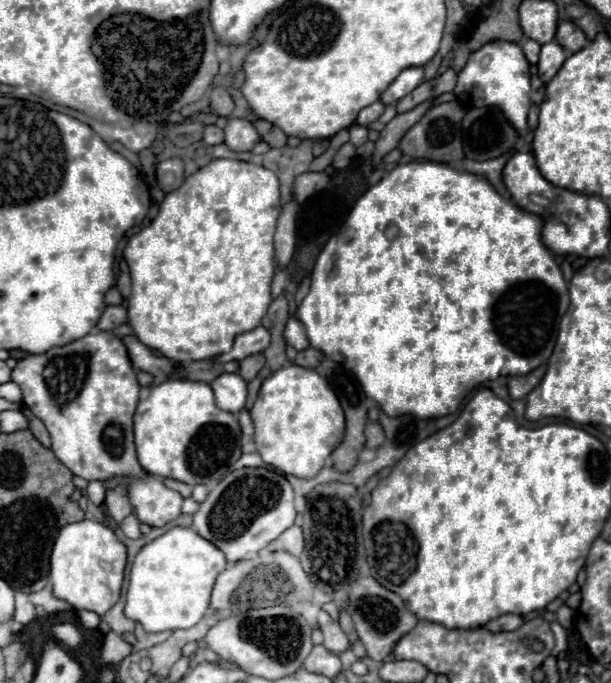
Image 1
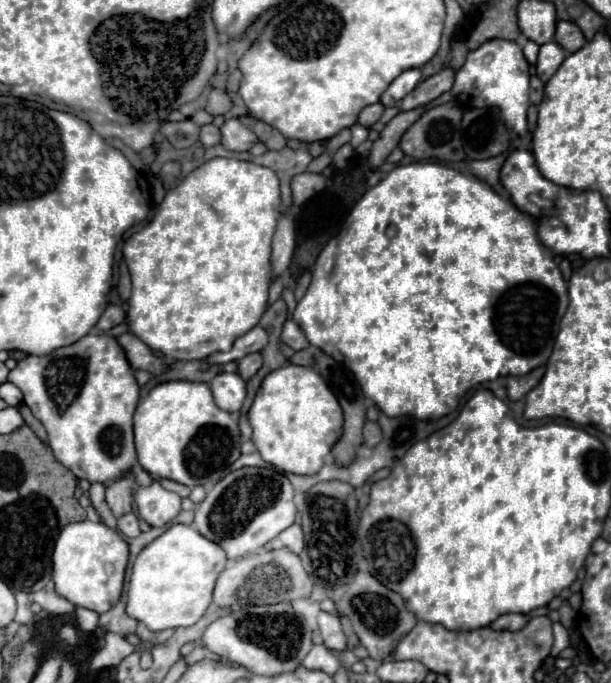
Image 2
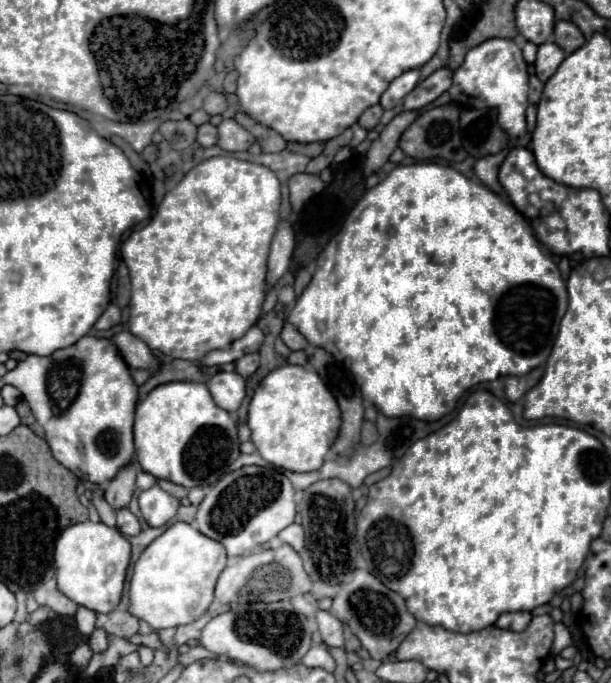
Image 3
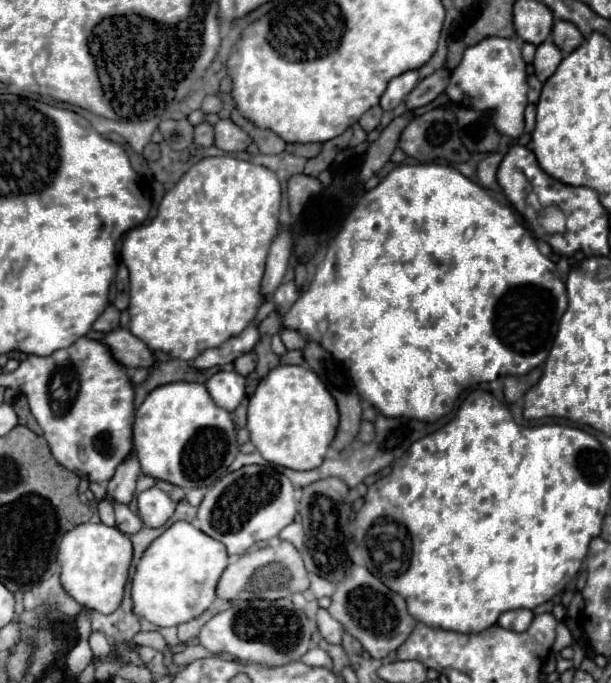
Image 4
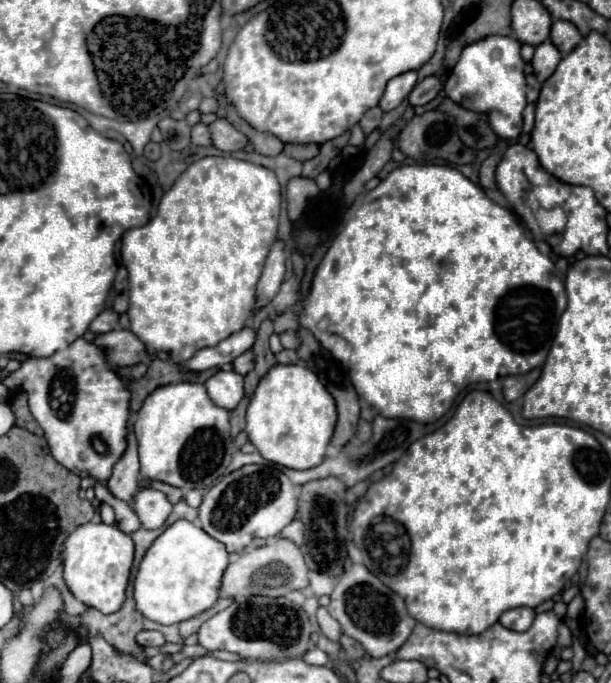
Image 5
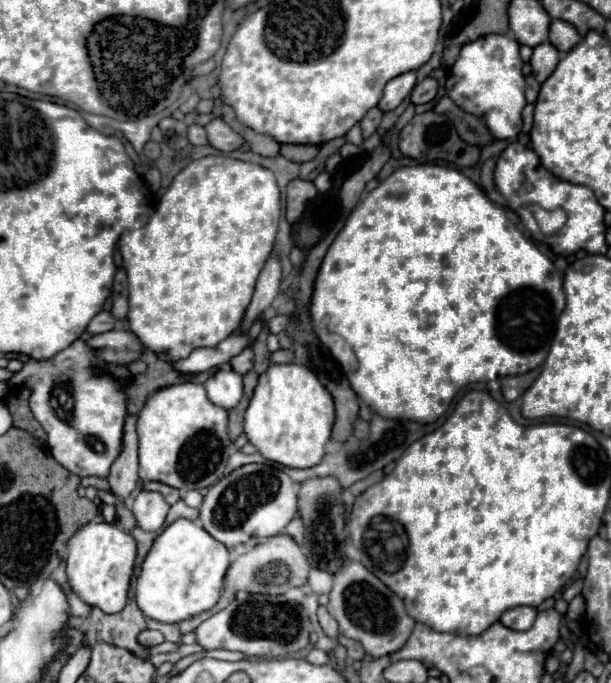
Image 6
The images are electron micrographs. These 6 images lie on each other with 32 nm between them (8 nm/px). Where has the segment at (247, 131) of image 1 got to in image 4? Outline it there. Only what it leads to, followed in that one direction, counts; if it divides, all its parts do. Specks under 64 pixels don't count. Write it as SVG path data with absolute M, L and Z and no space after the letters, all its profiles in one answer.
M218 120L214 124L214 144L224 152L240 152L250 144L250 136L242 132L232 120Z

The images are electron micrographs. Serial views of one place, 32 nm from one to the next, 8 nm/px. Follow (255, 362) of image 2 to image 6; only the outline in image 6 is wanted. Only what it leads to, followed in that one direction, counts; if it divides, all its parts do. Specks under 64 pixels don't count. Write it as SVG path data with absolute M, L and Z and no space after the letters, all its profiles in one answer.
M244 348L238 356L234 356L234 358L230 360L230 366L232 366L234 372L238 372L238 374L246 374L246 372L252 368L252 360L254 360L254 352L252 352L252 348Z

